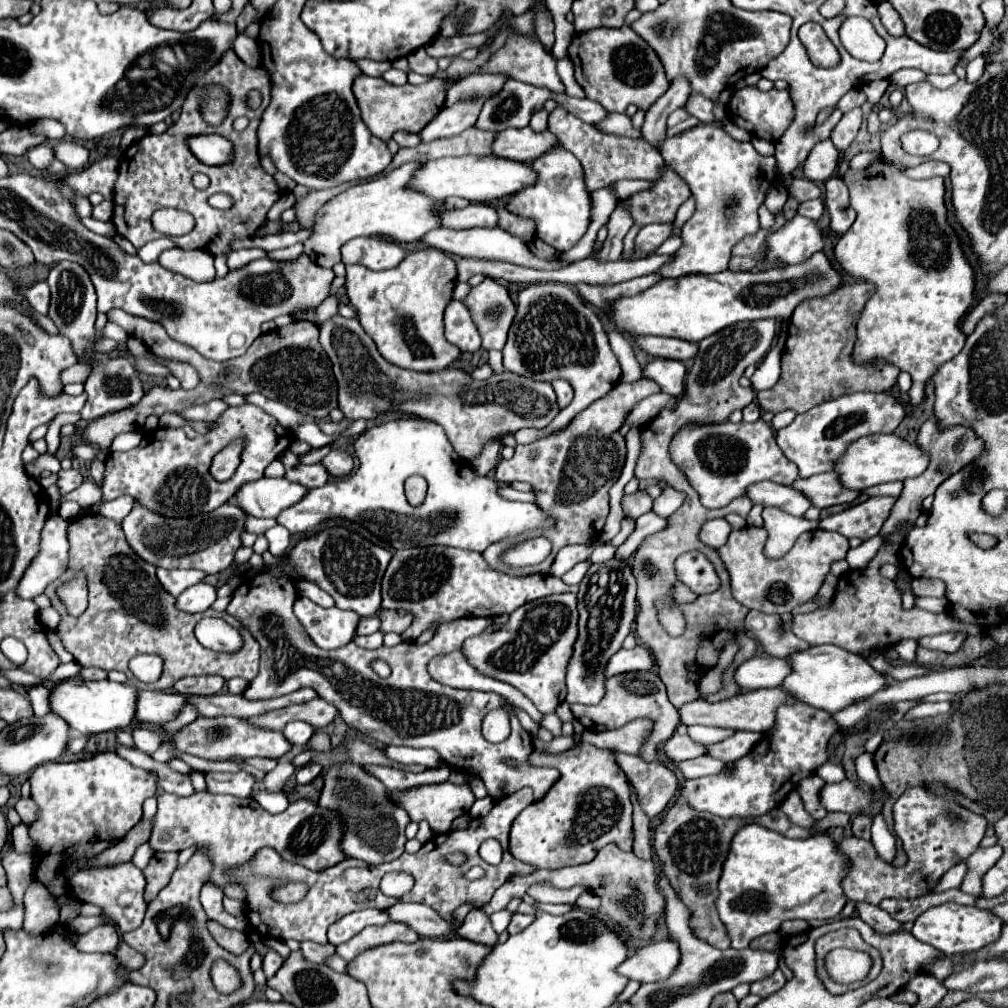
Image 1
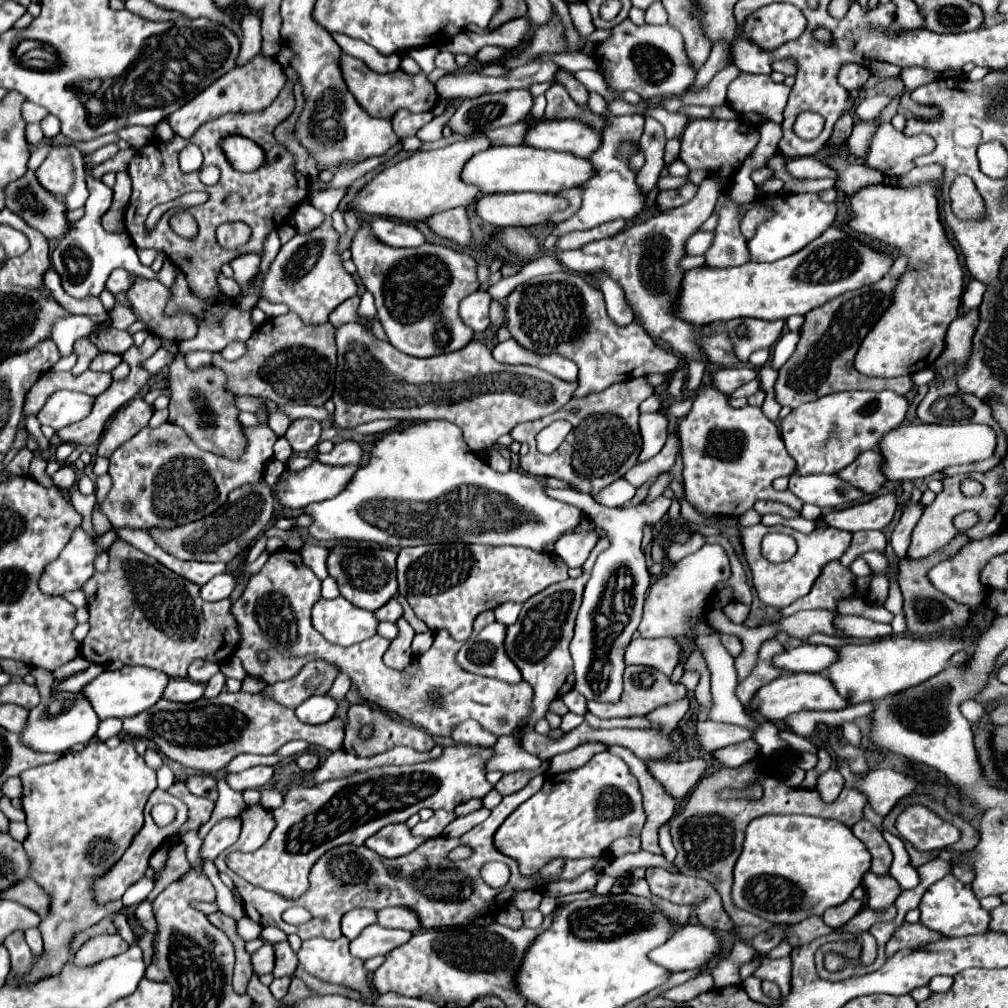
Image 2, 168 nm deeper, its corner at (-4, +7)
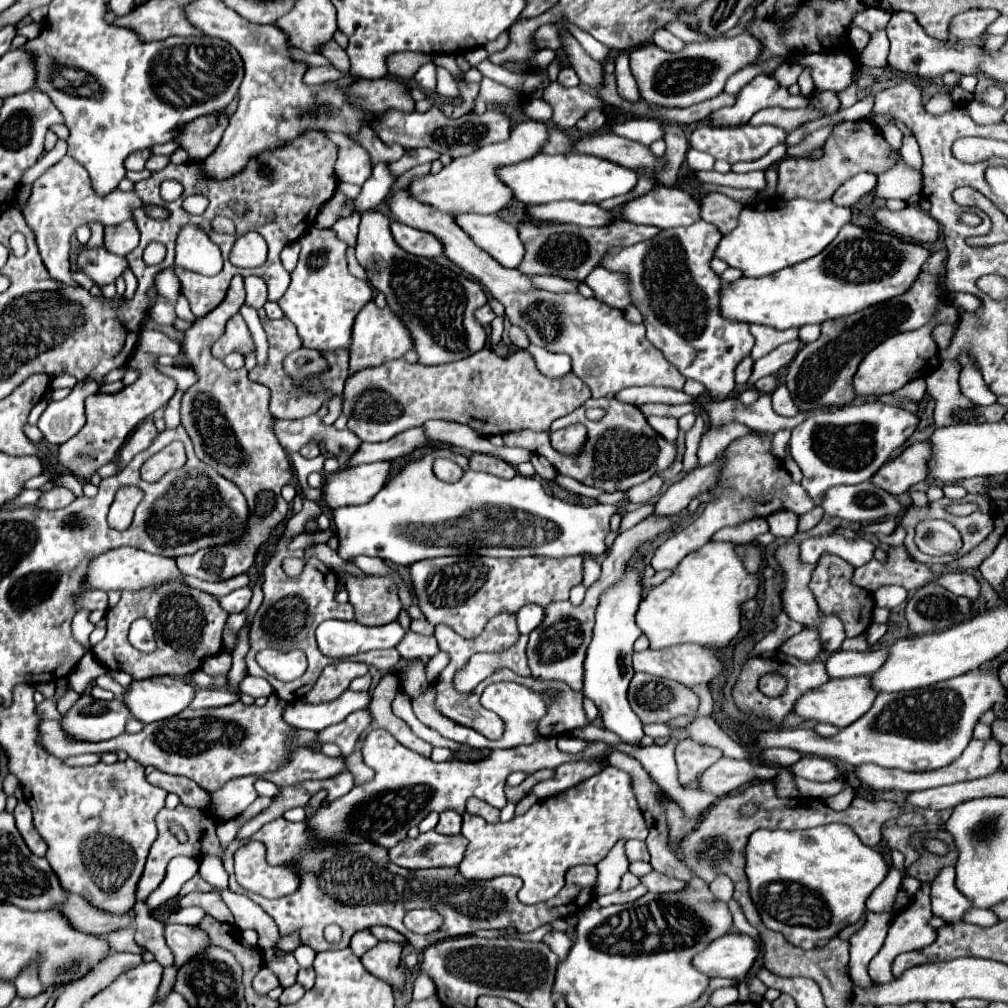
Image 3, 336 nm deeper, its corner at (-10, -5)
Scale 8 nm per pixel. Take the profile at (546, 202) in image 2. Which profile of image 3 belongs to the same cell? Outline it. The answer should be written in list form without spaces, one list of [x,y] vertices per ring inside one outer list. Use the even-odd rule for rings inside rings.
[[[573,200],[529,206],[527,214],[539,222],[567,222],[577,226],[607,226],[617,220],[617,214],[611,210],[603,210],[597,204],[581,204]]]

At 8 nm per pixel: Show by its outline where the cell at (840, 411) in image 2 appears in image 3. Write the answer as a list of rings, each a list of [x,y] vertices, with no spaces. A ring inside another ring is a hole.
[[[881,402],[813,414],[791,430],[789,452],[803,472],[801,486],[807,490],[813,504],[819,506],[819,500],[825,498],[829,488],[871,480],[875,472],[893,456],[893,452],[915,432],[917,424],[919,418],[911,412]]]

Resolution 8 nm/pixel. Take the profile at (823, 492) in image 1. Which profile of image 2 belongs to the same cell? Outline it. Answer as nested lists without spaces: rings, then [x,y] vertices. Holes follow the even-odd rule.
[[[867,450],[857,456],[855,462],[851,462],[847,468],[839,470],[835,476],[841,480],[847,480],[853,488],[859,488],[865,494],[875,494],[887,480],[879,472],[879,454],[875,450]]]

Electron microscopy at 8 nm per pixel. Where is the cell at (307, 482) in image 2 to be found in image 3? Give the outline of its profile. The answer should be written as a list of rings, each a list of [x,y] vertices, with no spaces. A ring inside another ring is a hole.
[[[383,460],[377,464],[351,466],[327,476],[323,500],[329,508],[353,506],[369,502],[389,480],[393,460]]]

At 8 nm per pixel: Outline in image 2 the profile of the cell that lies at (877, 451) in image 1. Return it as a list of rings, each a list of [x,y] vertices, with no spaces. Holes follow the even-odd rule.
[[[909,424],[899,426],[879,440],[877,450],[881,454],[881,472],[887,480],[919,480],[941,472],[953,464],[967,464],[985,460],[995,450],[995,432],[983,424],[967,426],[939,426],[939,424]]]

